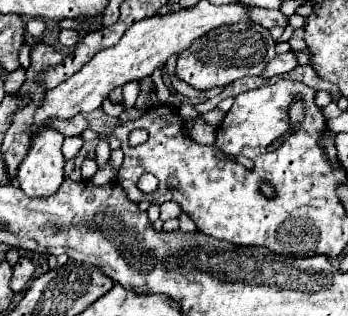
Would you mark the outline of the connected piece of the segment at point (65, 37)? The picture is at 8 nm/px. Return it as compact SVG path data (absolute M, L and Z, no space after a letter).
M62 29L60 35L58 35L58 41L64 47L74 47L80 41L80 33L74 31L74 29Z

